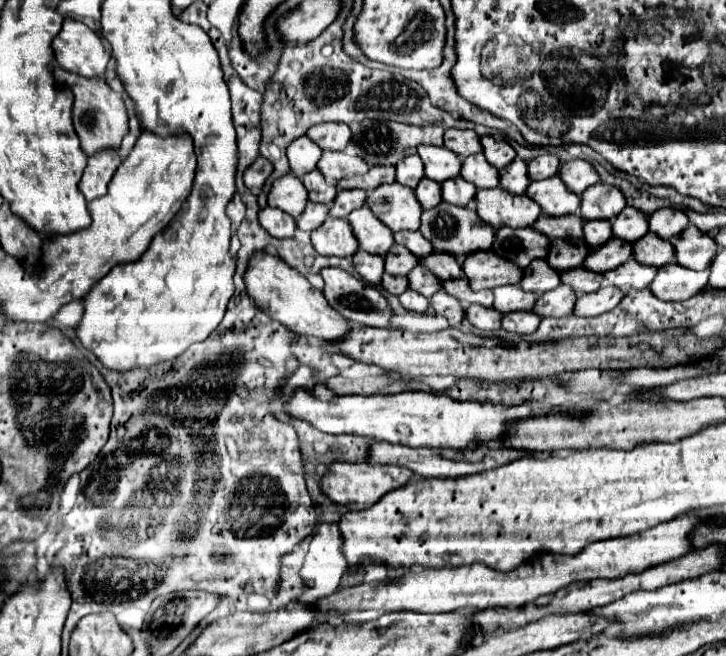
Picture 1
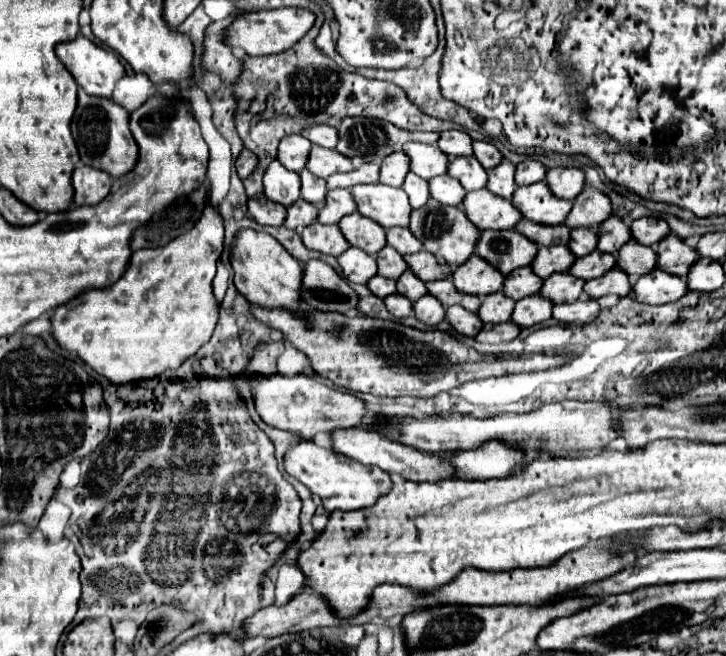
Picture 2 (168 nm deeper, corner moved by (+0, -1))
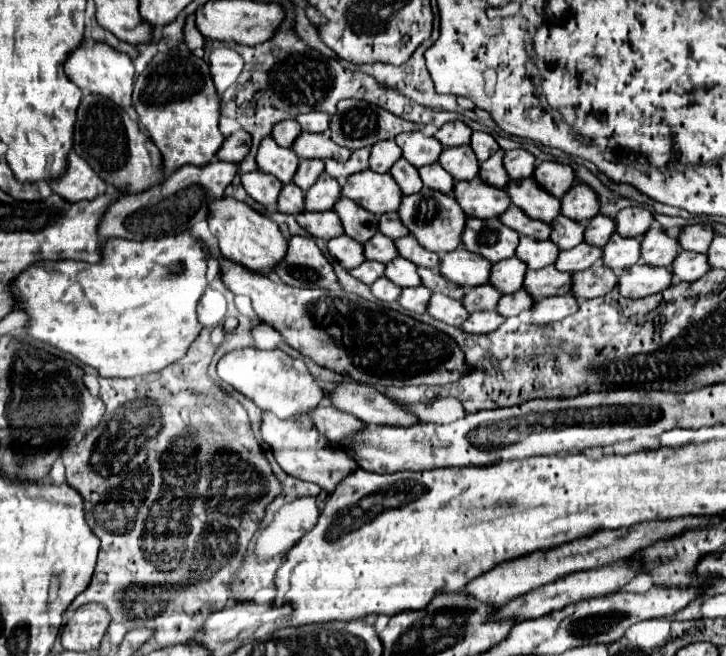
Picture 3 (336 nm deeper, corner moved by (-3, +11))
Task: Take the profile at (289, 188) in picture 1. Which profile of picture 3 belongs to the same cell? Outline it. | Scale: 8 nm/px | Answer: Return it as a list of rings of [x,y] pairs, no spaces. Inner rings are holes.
[[[271,136],[261,140],[257,150],[257,168],[261,172],[273,174],[283,184],[287,184],[291,182],[293,172],[297,172],[297,164],[299,164],[299,158],[291,148],[277,146]]]

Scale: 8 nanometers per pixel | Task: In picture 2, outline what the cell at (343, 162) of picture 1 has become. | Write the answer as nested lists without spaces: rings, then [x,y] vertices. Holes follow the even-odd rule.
[[[312,146],[306,168],[318,178],[328,178],[328,176],[332,176],[336,172],[354,170],[352,160],[348,156],[342,156],[336,150],[326,150],[326,148],[318,148],[318,146]]]

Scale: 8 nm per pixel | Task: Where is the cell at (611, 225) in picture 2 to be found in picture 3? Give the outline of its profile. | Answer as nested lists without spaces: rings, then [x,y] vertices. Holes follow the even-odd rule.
[[[597,214],[593,220],[587,222],[587,226],[585,226],[585,240],[583,242],[593,244],[597,248],[603,248],[607,244],[609,236],[615,232],[613,226],[615,226],[615,222],[611,218]]]

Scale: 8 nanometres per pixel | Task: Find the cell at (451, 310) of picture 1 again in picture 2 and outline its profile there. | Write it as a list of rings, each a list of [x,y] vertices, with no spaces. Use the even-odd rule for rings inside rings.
[[[426,294],[422,300],[414,302],[414,316],[424,324],[436,326],[446,318],[446,308],[440,304],[440,300],[434,300],[434,296]]]

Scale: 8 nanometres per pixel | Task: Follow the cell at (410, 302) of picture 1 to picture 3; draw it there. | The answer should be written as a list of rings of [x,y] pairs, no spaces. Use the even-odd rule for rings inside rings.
[[[377,278],[371,284],[371,292],[381,302],[395,302],[401,294],[401,288],[397,284],[393,284],[391,280],[387,280],[387,278]]]

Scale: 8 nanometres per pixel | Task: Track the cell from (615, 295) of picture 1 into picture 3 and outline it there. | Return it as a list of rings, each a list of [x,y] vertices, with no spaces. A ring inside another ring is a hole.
[[[553,296],[549,300],[537,300],[531,308],[531,324],[551,324],[577,312],[577,300],[569,296]]]

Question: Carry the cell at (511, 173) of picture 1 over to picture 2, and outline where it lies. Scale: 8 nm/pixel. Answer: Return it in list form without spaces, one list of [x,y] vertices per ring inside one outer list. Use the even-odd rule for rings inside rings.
[[[502,160],[496,168],[488,170],[488,190],[510,200],[510,196],[516,190],[516,180],[514,180],[514,168],[516,164],[510,160]]]

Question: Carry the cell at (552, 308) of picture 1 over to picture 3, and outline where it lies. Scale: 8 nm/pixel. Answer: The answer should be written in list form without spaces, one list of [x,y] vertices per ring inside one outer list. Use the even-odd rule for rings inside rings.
[[[521,288],[513,294],[507,294],[507,296],[501,296],[499,304],[497,304],[497,312],[503,316],[503,318],[511,318],[511,316],[517,316],[521,314],[523,310],[529,310],[533,306],[533,298]]]

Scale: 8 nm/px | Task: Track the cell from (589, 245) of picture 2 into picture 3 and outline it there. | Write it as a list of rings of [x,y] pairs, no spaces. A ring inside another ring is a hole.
[[[557,216],[557,220],[551,222],[553,224],[553,244],[557,244],[559,250],[569,250],[577,244],[583,242],[583,224],[577,224],[565,216]]]

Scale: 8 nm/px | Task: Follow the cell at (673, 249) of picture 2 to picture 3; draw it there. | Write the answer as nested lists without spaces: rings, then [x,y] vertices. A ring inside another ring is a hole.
[[[653,224],[645,236],[641,236],[641,262],[669,268],[677,256],[679,244],[675,238],[669,238],[659,224]]]

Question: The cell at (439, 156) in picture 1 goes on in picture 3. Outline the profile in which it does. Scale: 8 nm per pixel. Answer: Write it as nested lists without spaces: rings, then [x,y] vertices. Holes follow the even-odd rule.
[[[403,132],[395,138],[397,146],[401,146],[403,158],[415,168],[437,162],[443,146],[433,136],[425,136],[423,132]]]

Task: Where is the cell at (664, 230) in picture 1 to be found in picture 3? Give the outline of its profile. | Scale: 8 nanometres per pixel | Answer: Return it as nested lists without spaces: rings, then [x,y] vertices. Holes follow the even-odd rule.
[[[633,206],[633,208],[619,210],[613,220],[615,220],[615,230],[619,236],[635,238],[635,236],[643,236],[649,230],[653,216],[649,210],[641,206]]]

